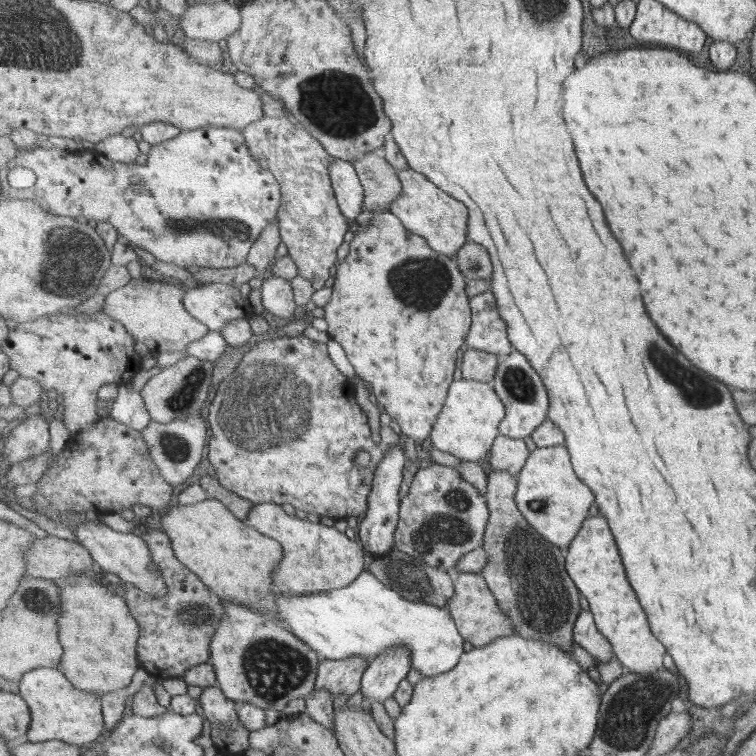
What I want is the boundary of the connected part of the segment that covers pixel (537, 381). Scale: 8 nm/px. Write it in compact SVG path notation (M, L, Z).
M514 350L509 356L502 358L493 386L508 412L504 422L501 423L500 435L515 439L531 437L537 427L548 419L550 410L548 389L540 378L540 373L533 369L528 356Z

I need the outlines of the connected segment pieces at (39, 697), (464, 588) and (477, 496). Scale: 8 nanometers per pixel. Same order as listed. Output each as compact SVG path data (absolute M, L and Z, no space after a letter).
M37 668L25 673L18 683L20 695L28 701L32 712L32 723L26 734L29 742L63 740L88 748L102 736L106 722L100 696L77 688L61 668Z
M463 572L454 582L455 595L449 599L447 609L452 613L461 636L476 648L492 644L499 637L516 634L516 622L498 604L498 600L482 573Z
M432 463L428 467L418 469L409 494L401 499L400 522L396 532L397 549L408 556L421 558L424 563L439 569L457 570L457 563L461 562L465 555L483 546L490 516L487 500L476 485L465 480L457 468Z

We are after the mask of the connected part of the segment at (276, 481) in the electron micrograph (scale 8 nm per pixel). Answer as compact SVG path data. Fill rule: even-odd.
M304 335L291 337L291 344L297 344L299 340L303 356L303 368L291 368L291 364L295 362L281 364L271 360L269 348L277 348L277 352L283 352L289 337L281 340L283 344L269 340L268 343L261 342L260 346L253 347L251 356L244 355L237 371L219 383L208 408L207 420L211 436L207 456L217 468L221 482L233 492L255 503L272 502L281 505L287 502L305 513L314 513L333 520L345 520L349 517L361 519L368 512L369 495L376 480L377 467L385 459L385 447L373 440L369 420L355 400L353 381L345 378L335 368L329 358L327 344ZM360 450L370 454L370 462L365 467L355 464Z

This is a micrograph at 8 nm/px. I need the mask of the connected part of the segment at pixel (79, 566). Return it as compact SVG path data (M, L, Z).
M53 535L37 537L27 556L27 574L35 578L69 577L91 568L95 561L90 550L80 541Z

